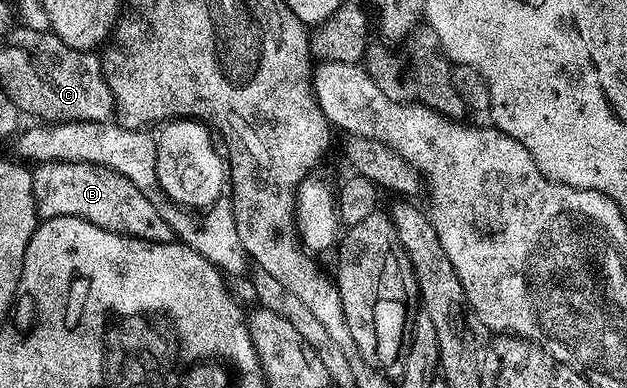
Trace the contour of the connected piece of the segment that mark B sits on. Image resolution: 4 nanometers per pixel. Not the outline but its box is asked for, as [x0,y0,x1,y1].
[31,162,175,243]

